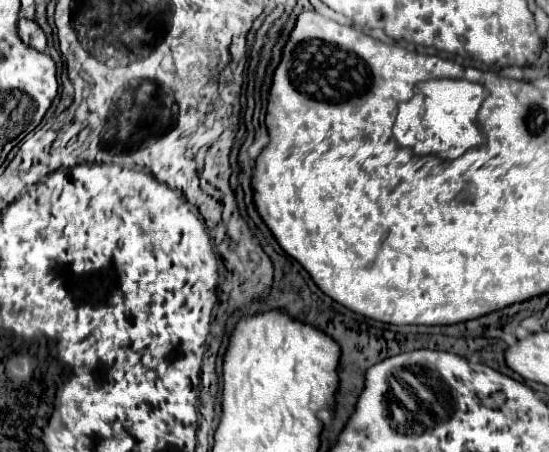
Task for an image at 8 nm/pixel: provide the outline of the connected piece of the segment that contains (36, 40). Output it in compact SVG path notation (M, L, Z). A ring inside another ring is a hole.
M20 19L18 21L18 37L24 45L28 45L40 53L46 49L46 35L42 33L42 29L34 21Z

